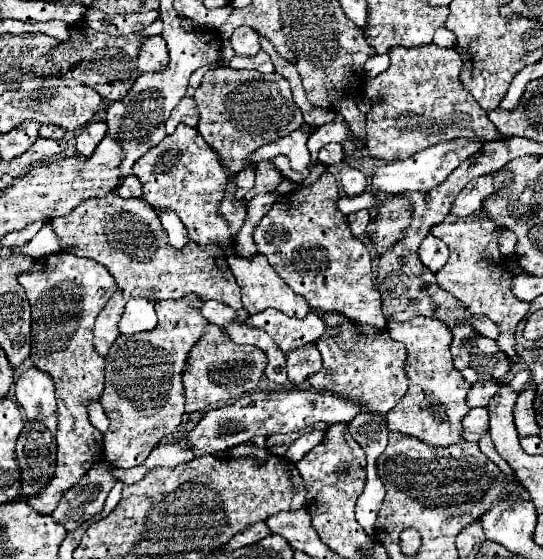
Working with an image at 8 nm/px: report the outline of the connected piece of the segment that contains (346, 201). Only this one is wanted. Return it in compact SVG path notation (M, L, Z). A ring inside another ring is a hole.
M341 193L337 201L339 201L337 207L341 209L341 213L347 213L347 215L353 213L353 211L371 208L381 203L375 195L369 195L369 193L363 193L363 195L358 196L348 196L345 193Z

